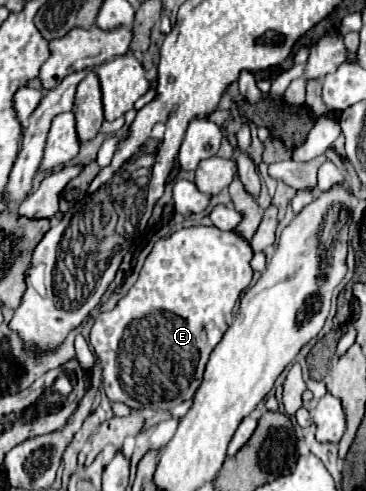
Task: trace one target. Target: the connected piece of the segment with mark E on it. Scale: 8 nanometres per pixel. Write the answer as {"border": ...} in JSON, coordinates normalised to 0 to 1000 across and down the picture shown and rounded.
{"border":[[[519,460],[519,464],[497,464],[497,468],[481,468],[470,473],[464,481],[454,485],[437,485],[426,489],[421,505],[410,509],[410,517],[399,521],[393,530],[393,542],[383,550],[383,562],[377,570],[366,574],[366,582],[350,591],[350,599],[317,619],[311,631],[301,635],[279,635],[268,648],[262,648],[262,660],[246,676],[246,701],[262,717],[262,725],[279,733],[279,749],[284,749],[284,798],[295,807],[301,819],[333,819],[366,835],[393,835],[393,831],[410,831],[410,835],[470,835],[475,827],[486,827],[492,819],[503,815],[525,815],[530,811],[530,798],[541,794],[546,778],[552,778],[552,766],[557,766],[557,749],[563,749],[563,737],[568,737],[568,725],[579,721],[579,713],[601,701],[612,676],[623,672],[628,656],[634,656],[634,631],[661,599],[661,591],[683,578],[689,570],[689,558],[694,550],[683,546],[683,530],[689,530],[689,505],[678,497],[672,485],[661,485],[650,473],[628,468],[628,473],[612,473],[612,468],[596,468],[590,460]]]}

